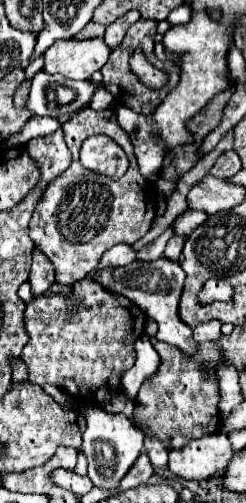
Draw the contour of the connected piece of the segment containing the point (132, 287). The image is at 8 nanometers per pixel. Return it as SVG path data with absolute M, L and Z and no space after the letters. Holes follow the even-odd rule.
M166 258L148 262L148 264L138 264L138 260L134 260L128 266L122 266L116 270L102 270L96 274L96 282L100 282L106 290L130 298L142 312L146 312L146 316L150 316L158 322L158 336L156 336L158 340L174 344L186 356L194 356L200 350L200 346L192 338L192 328L184 326L184 322L180 322L180 318L176 316L184 278L186 278L186 274L180 268L180 264L172 264ZM112 280L114 280L114 284L112 284Z

